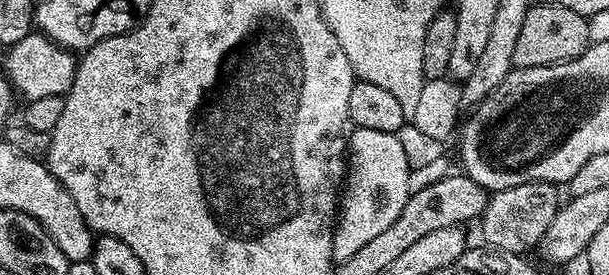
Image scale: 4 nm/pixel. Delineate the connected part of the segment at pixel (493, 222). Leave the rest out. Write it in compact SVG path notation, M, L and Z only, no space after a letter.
M529 182L495 191L487 199L485 212L480 219L482 236L487 241L485 243L513 254L523 255L530 249L533 251L562 204L558 190L555 183Z

